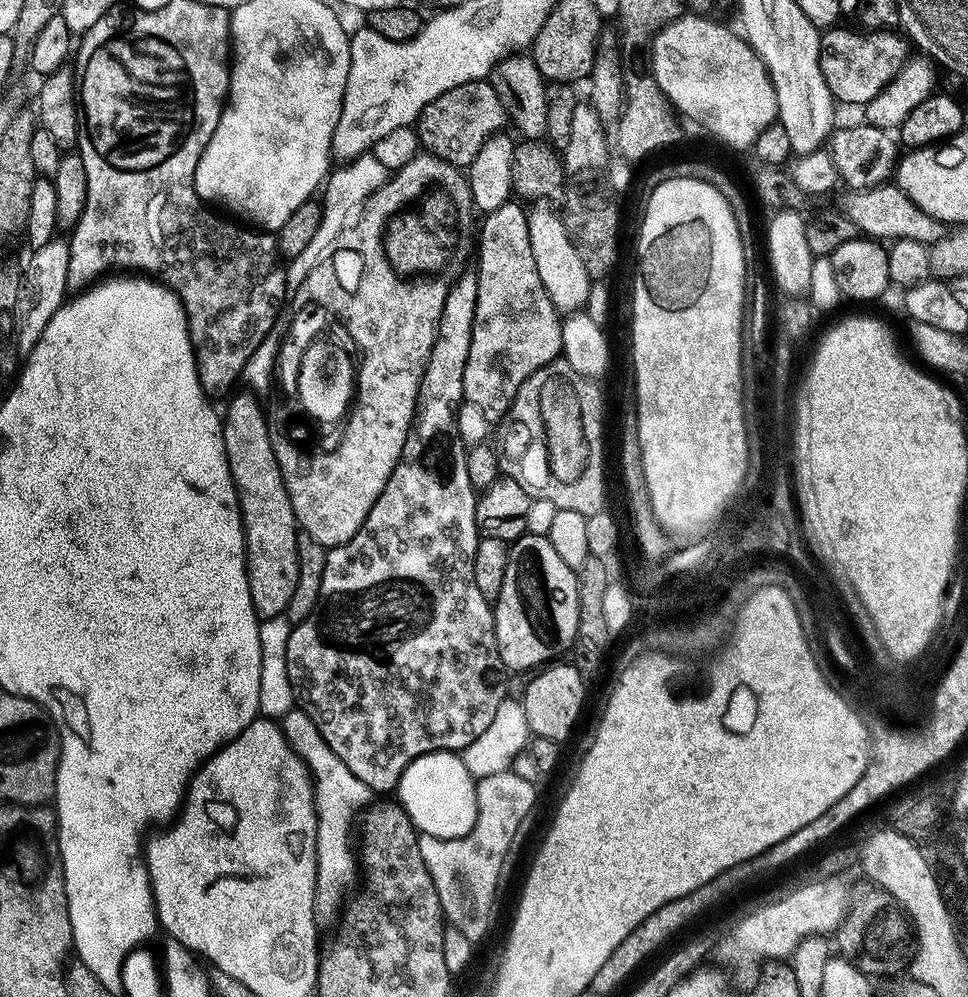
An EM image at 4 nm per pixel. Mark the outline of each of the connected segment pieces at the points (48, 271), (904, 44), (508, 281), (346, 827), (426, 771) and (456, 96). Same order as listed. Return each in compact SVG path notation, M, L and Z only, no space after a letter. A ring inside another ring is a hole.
M53 238L46 246L32 248L32 257L28 265L23 265L18 286L18 302L16 303L16 333L21 353L27 354L42 338L42 330L58 310L63 308L70 296L68 287L68 271L70 270L70 250L67 239Z
M832 26L820 37L820 65L822 66L822 78L826 78L826 86L830 86L830 94L835 96L841 105L857 104L863 106L868 104L881 92L891 80L900 73L900 67L904 61L909 59L910 44L903 35L895 36L892 30L883 32L869 32L867 30L855 30L851 32L848 28Z
M516 202L503 204L494 210L487 213L483 217L484 225L480 228L480 253L476 256L476 265L474 271L476 273L476 309L474 310L474 330L470 338L470 354L466 358L466 370L462 374L462 390L464 391L464 399L467 403L478 406L478 410L482 410L482 414L486 414L489 422L499 422L504 415L511 409L511 404L514 402L515 394L522 382L530 378L532 374L540 367L546 367L553 363L555 356L558 357L563 353L562 346L562 316L556 311L554 302L550 300L550 295L547 294L545 286L538 276L538 265L534 260L533 251L530 248L530 230L528 229L528 212L525 209L520 209L521 205Z
M293 708L280 722L289 747L299 754L313 775L313 792L316 798L316 892L318 902L343 901L350 884L358 878L358 860L350 846L354 810L364 807L374 793L364 782L350 773L349 767L328 746L311 722L299 708Z
M431 752L406 766L400 775L398 803L412 819L417 833L438 840L457 840L472 832L476 825L478 802L476 780L466 770L463 755L455 752Z
M483 79L466 82L462 86L454 86L454 90L446 90L446 94L434 98L434 102L430 102L422 110L422 114L416 119L414 127L423 151L450 162L457 170L464 170L474 162L474 158L478 158L478 150L482 150L484 143L492 136L503 133L508 123L509 118L502 106L502 98L498 98L491 82Z

